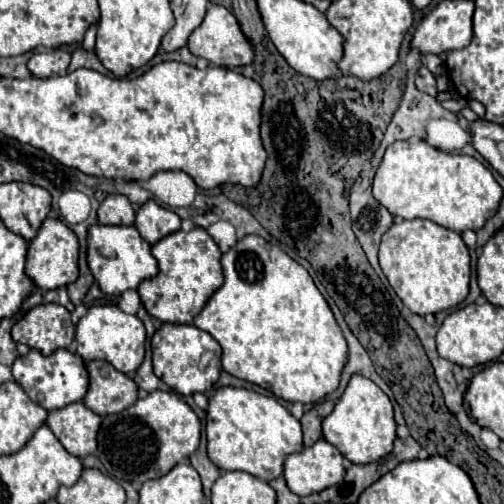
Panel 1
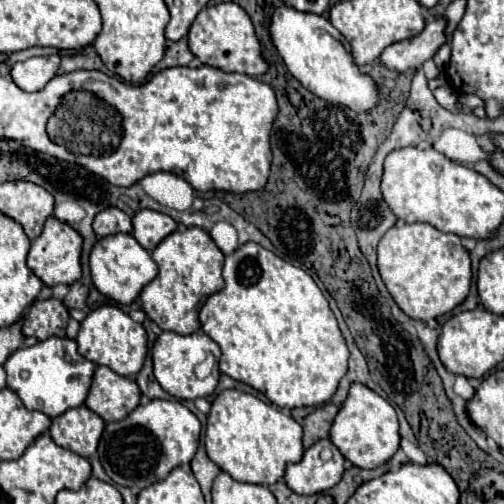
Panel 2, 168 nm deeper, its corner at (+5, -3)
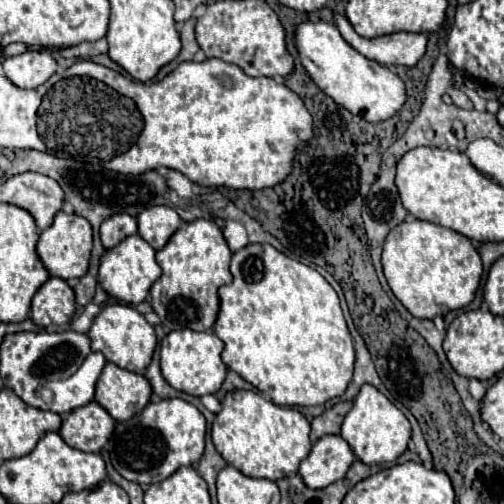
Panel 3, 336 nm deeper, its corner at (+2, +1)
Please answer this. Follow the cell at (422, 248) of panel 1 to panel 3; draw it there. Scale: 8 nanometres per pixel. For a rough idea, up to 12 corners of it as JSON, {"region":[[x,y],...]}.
{"region":[[406,219],[382,265],[418,319],[470,305],[484,271],[468,237]]}

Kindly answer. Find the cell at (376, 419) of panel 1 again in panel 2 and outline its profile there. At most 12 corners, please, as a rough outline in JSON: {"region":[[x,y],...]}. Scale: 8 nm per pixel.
{"region":[[363,383],[333,419],[329,439],[355,467],[399,449],[397,413]]}

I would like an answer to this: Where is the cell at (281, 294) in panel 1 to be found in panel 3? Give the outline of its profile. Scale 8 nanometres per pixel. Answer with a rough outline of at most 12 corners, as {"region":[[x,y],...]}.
{"region":[[266,243],[232,255],[222,361],[276,405],[354,371],[338,293]]}

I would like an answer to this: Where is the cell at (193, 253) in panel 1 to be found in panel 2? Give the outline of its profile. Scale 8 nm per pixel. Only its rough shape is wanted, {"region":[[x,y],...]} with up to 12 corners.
{"region":[[187,227],[151,253],[159,275],[139,295],[163,331],[199,329],[223,289],[223,253]]}

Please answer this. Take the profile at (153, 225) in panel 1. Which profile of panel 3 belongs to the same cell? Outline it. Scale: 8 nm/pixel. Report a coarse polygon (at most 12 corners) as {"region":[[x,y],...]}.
{"region":[[148,207],[138,233],[158,251],[180,227],[172,207]]}

